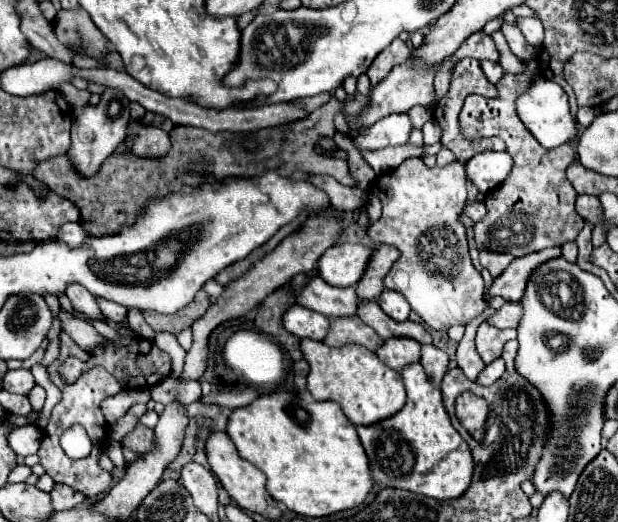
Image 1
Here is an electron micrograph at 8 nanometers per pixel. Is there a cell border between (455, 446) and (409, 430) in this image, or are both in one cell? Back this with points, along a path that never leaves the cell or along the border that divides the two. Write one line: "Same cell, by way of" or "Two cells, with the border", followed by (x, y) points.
Same cell, by way of (450, 445), (439, 430)

